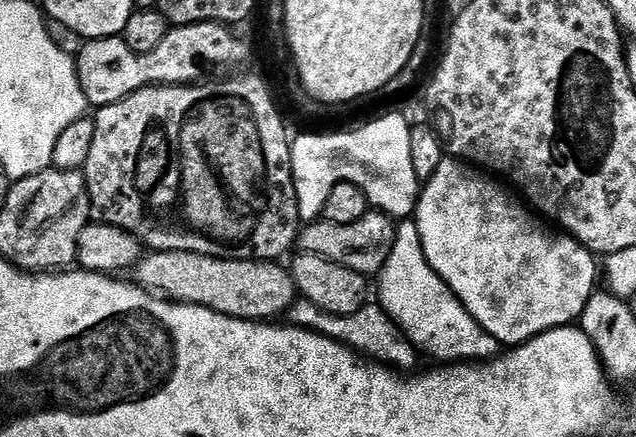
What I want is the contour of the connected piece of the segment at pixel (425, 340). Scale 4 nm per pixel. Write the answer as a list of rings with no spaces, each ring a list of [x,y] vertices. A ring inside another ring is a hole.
[[[407,218],[395,229],[393,250],[389,250],[389,258],[385,258],[385,266],[378,272],[379,297],[377,303],[386,310],[391,321],[407,336],[407,341],[415,345],[420,353],[432,356],[435,362],[486,362],[500,355],[501,345],[497,338],[493,338],[485,331],[465,310],[465,306],[453,294],[453,290],[429,266],[425,258],[425,250],[421,246],[421,234],[417,230],[414,219]]]

